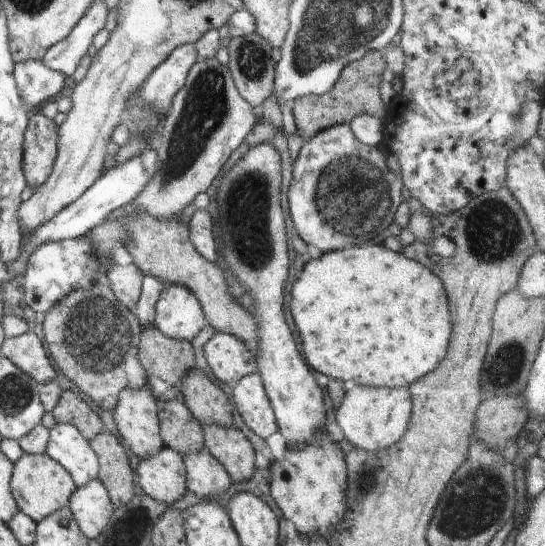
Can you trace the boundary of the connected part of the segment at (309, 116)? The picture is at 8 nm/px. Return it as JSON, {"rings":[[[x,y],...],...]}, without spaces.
{"rings":[[[369,52],[364,58],[348,63],[341,70],[340,77],[334,87],[324,95],[305,95],[296,99],[291,106],[297,127],[297,135],[308,140],[322,130],[333,126],[337,127],[339,124],[349,124],[360,113],[368,113],[368,115],[383,119],[386,113],[389,112],[390,107],[380,97],[381,72],[386,67],[388,65],[382,52]]]}

